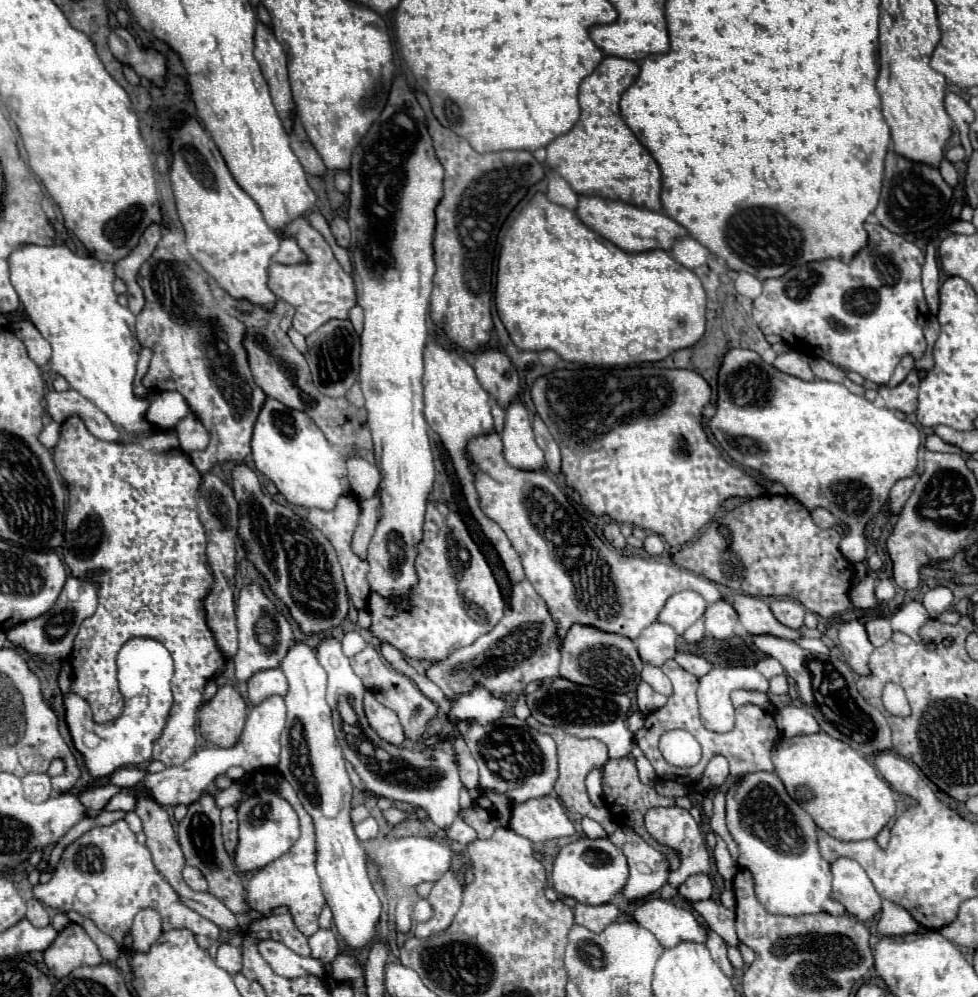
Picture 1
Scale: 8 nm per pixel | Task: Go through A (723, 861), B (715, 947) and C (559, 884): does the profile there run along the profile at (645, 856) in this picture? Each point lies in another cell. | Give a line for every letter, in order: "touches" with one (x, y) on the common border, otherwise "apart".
A: apart
B: apart
C: touches (626, 861)

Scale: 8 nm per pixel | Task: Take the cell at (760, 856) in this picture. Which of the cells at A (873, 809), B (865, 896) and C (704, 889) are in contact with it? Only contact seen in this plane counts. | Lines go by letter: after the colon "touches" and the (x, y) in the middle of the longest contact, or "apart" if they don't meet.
A: touches (795, 799)
B: touches (831, 891)
C: apart

